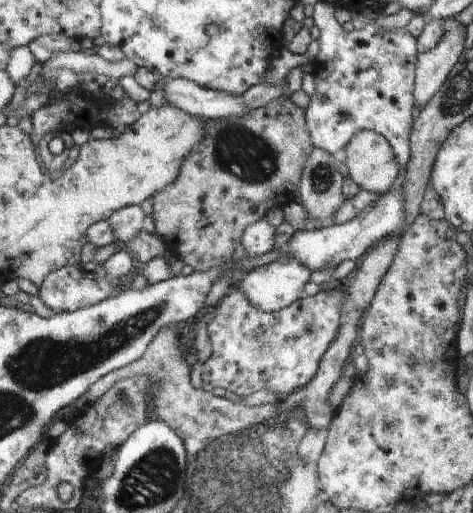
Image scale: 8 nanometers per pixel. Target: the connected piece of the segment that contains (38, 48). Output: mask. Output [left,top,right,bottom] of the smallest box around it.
[27,35,97,63]

